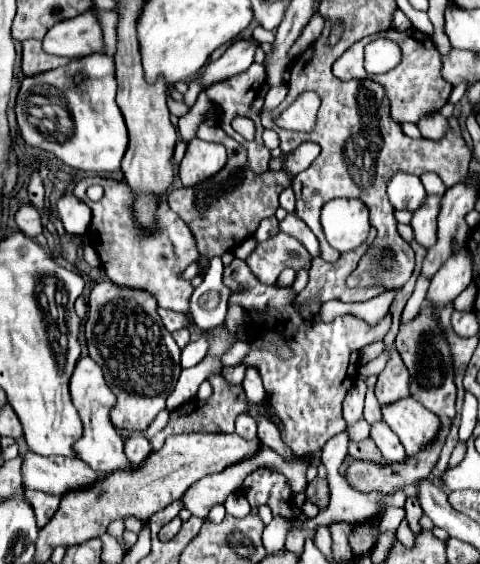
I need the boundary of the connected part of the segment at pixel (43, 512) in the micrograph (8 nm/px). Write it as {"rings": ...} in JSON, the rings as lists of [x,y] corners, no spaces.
{"rings":[[[25,490],[25,496],[29,496],[29,500],[31,500],[31,506],[33,506],[33,512],[37,518],[37,526],[43,528],[45,522],[49,522],[49,518],[57,512],[61,498],[49,496],[43,492],[33,492],[33,490]]]}

